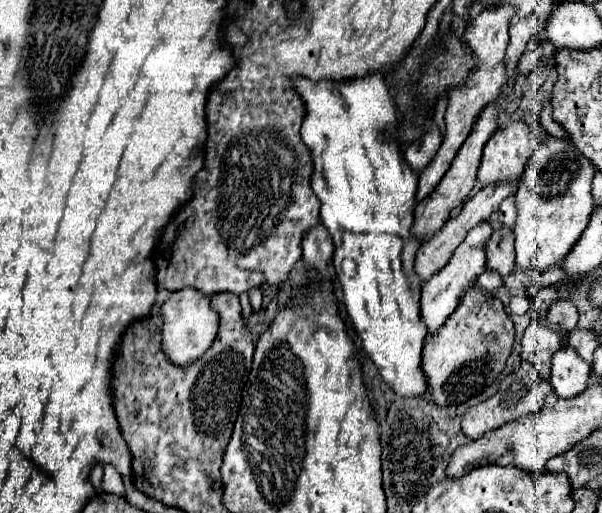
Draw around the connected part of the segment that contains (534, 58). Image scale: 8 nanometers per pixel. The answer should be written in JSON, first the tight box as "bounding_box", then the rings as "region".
{"bounding_box":[518,51,542,74],"region":[[[525,51],[520,64],[518,64],[518,74],[528,74],[532,72],[540,62],[542,54],[540,51]]]}

